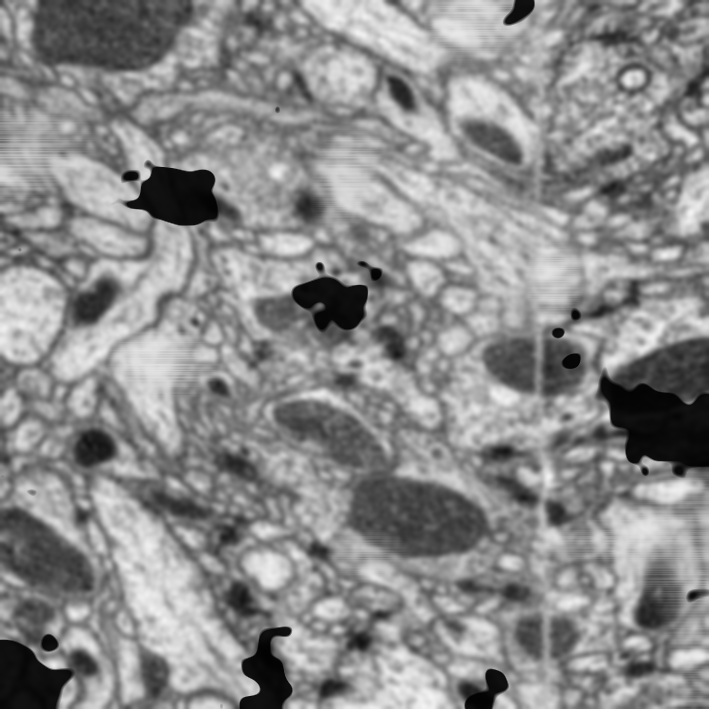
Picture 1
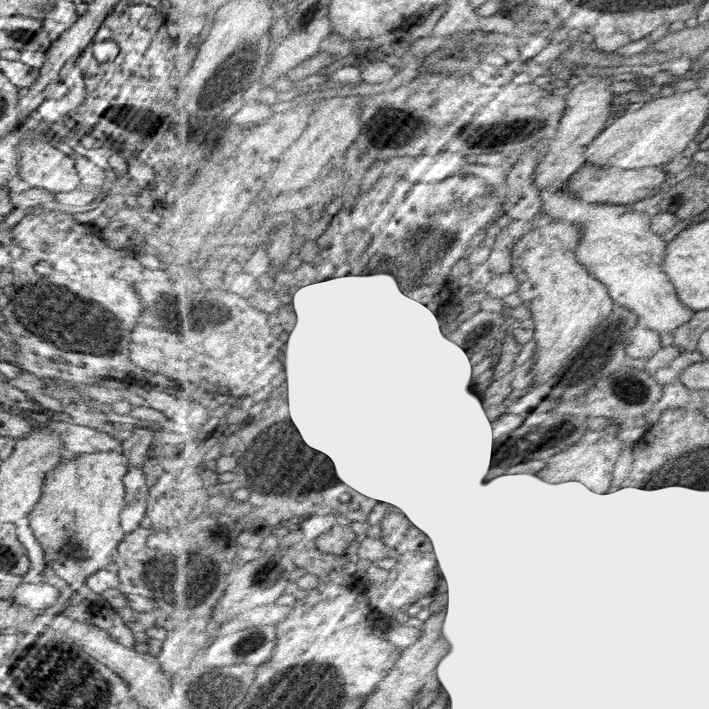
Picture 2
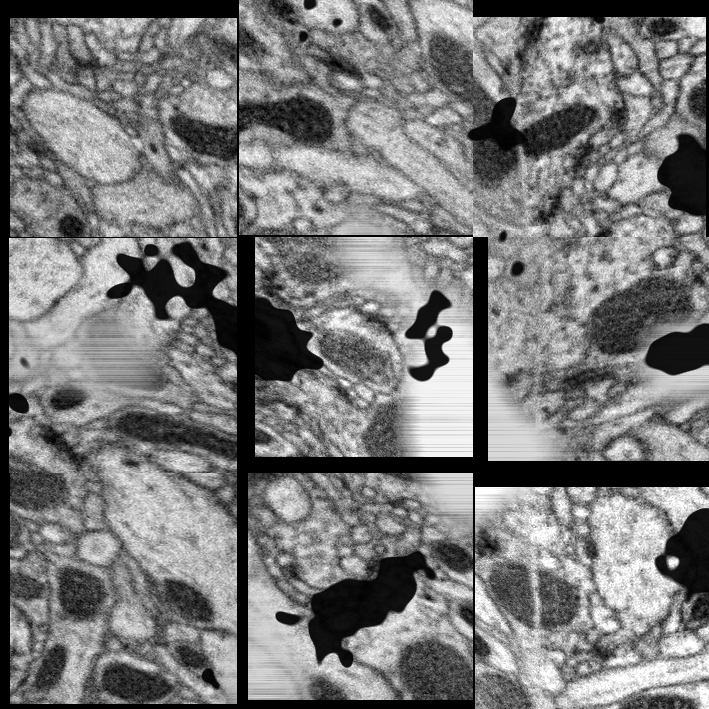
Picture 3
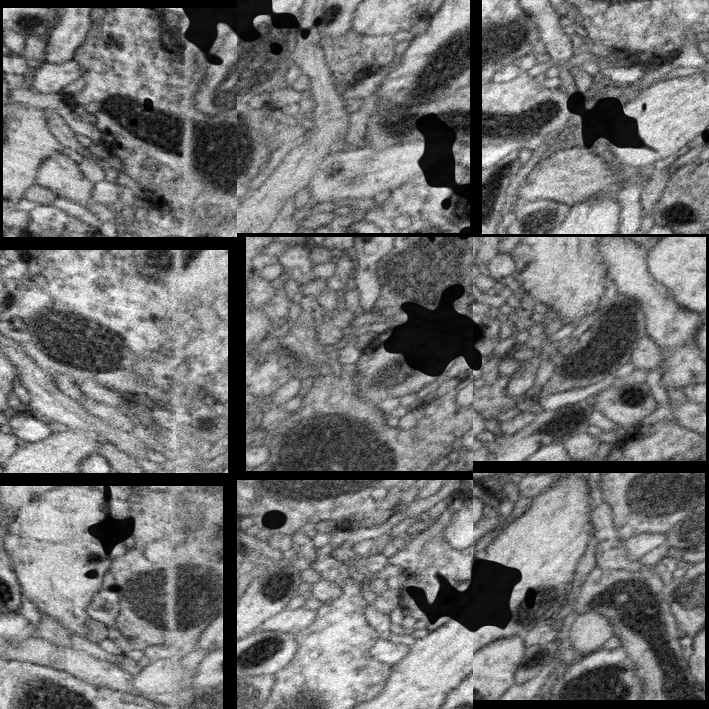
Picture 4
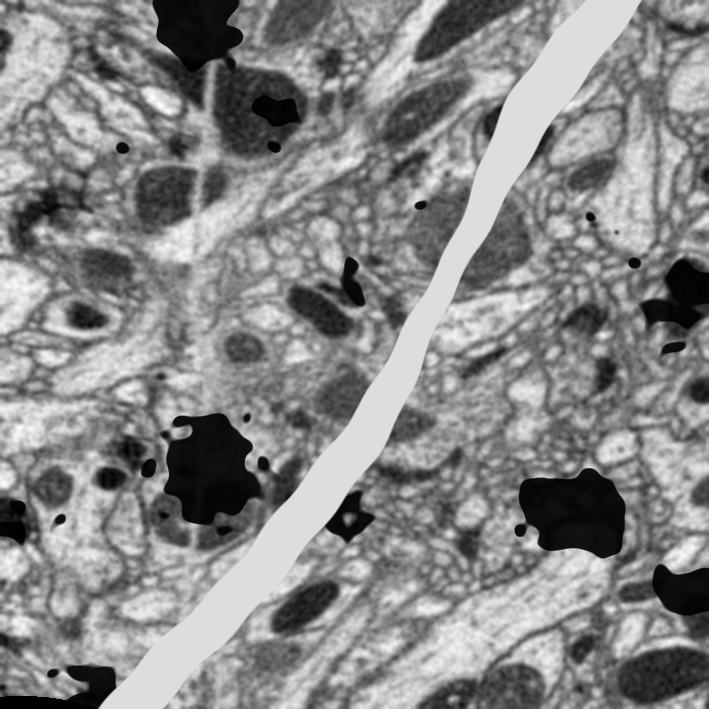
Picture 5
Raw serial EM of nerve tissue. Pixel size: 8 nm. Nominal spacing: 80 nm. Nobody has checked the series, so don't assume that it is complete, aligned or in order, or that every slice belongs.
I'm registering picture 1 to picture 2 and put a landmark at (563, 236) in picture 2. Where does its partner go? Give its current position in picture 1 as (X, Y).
(161, 300)

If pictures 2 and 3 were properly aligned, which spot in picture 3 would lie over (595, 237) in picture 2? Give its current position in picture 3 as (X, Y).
(137, 247)

